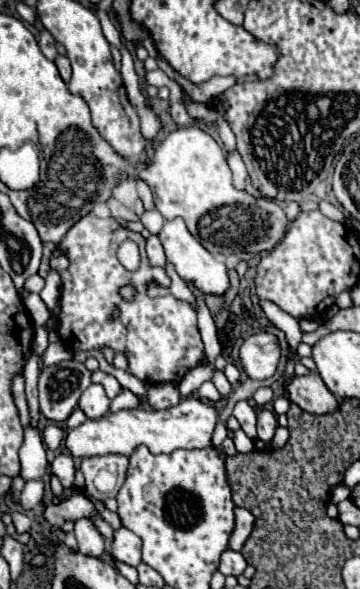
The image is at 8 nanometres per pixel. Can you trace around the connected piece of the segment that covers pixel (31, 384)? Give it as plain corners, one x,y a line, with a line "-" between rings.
31,351
25,367
23,367
23,375
25,375
25,393
27,393
27,401
29,401
29,411
31,411
31,425
37,427
37,419
39,419
39,401
37,401
37,377
39,377
39,357
35,351

